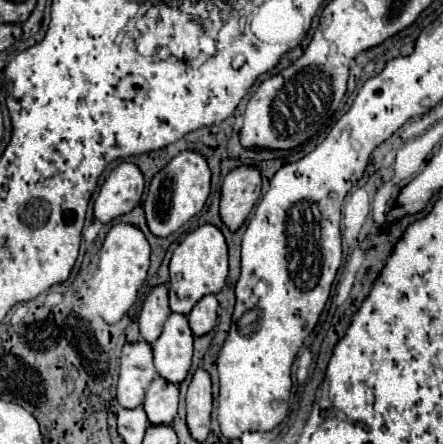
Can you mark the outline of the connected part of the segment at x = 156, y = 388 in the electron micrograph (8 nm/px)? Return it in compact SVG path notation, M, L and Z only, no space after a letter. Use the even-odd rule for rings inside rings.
M155 376L143 402L147 420L155 426L171 424L171 420L177 416L177 404L179 404L179 388L175 384L167 384L167 380L163 380L161 376Z

